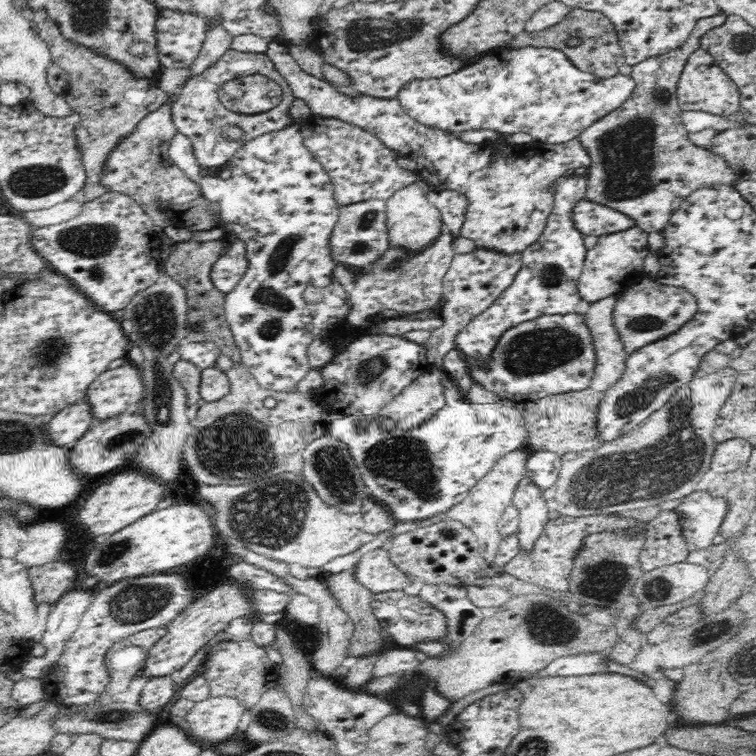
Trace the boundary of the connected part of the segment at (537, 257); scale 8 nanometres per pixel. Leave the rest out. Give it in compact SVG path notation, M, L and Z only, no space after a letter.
M580 171L557 178L551 184L554 195L552 212L536 242L522 250L521 269L514 282L482 314L474 316L462 332L458 332L455 341L457 350L469 362L486 366L502 333L514 325L539 316L574 313L583 306L577 284L585 263L587 248L583 239L585 235L574 226L572 211L577 202L586 196L586 178L587 173Z

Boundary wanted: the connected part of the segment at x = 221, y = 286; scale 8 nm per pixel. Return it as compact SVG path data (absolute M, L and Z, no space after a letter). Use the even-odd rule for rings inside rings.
M236 240L232 246L224 250L222 256L214 262L210 270L212 283L223 293L232 292L248 270L249 260L245 246L242 244L240 240Z

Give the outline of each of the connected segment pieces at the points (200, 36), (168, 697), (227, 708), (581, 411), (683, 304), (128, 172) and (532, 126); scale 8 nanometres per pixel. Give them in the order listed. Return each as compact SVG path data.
M164 9L159 11L155 25L157 55L161 66L170 69L190 67L190 64L198 58L205 41L205 34L209 27L206 18L190 12Z
M168 676L152 677L146 680L146 686L141 690L140 707L146 711L146 713L162 713L165 712L167 707L176 699L179 686L174 683L174 680Z
M210 696L191 704L188 714L182 716L183 730L197 743L220 742L230 736L236 738L238 722L246 712L242 701L236 697Z
M590 387L580 391L552 394L521 405L529 436L526 445L531 451L550 451L559 455L594 450L604 444L596 431L598 406L603 404L604 393Z
M652 275L644 276L617 298L613 310L613 323L620 335L626 355L633 354L640 348L658 342L676 332L689 320L692 320L692 317L698 312L697 306L696 295L688 292L684 287L660 284Z
M177 92L168 94L162 108L156 108L148 116L144 116L130 136L115 147L100 176L100 185L108 188L108 192L116 191L127 194L134 202L157 215L156 200L164 200L166 204L186 204L198 197L202 197L199 183L186 176L180 168L176 167L168 154L170 142L177 133L177 128L172 120L171 106L177 98Z
M506 45L498 48L488 50L486 53L482 53L478 61L458 70L458 72L452 72L448 76L443 76L437 79L414 79L411 80L406 86L401 88L401 91L397 94L397 99L400 101L401 107L412 117L416 122L420 124L440 129L448 132L462 132L465 130L486 129L498 132L502 135L509 137L511 134L517 132L526 132L530 134L534 143L545 144L563 144L580 137L582 132L586 130L591 124L594 124L597 120L600 120L603 116L606 116L609 112L621 107L622 103L632 94L634 90L635 82L631 75L616 74L610 78L597 77L596 75L584 72L579 68L576 68L568 57L561 51L555 48L542 48L541 46L524 46L524 48L508 48Z

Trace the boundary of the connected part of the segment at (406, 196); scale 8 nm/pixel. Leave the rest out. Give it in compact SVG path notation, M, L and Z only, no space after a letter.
M420 178L414 184L408 184L398 191L394 191L386 202L386 226L388 228L388 242L396 248L405 248L409 252L422 252L428 244L432 244L440 230L444 229L445 205L431 192L429 183Z

